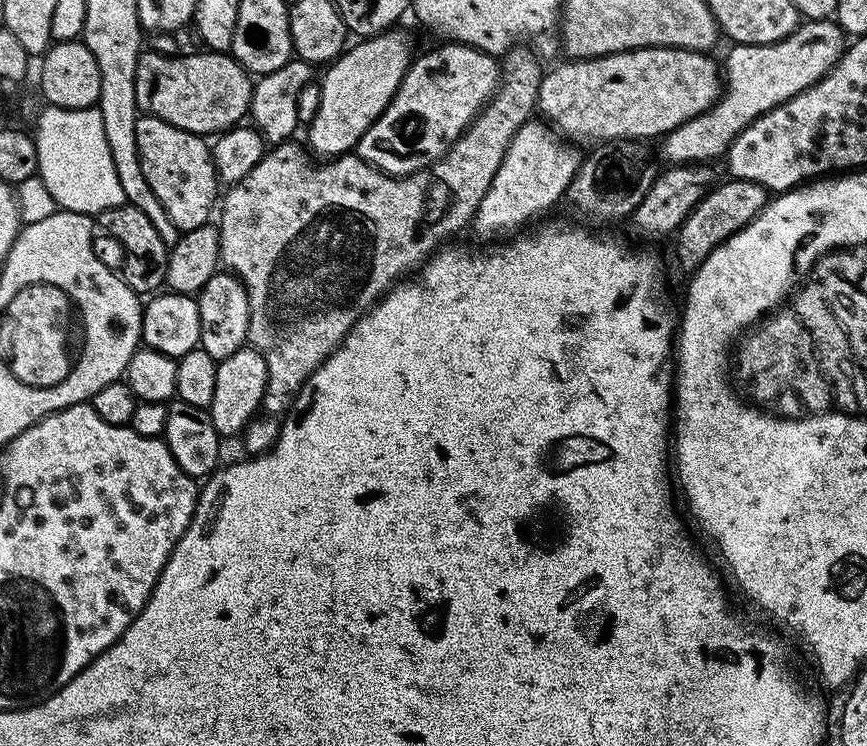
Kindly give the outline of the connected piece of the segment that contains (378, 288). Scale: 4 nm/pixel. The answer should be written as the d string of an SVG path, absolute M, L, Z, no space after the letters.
M517 46L508 49L502 57L502 71L496 93L481 108L471 126L454 141L448 153L440 160L433 162L428 168L412 172L408 176L391 176L390 173L375 168L373 164L366 163L362 157L355 154L334 156L323 162L316 162L320 164L308 164L309 153L303 147L300 149L296 142L285 142L269 147L258 162L258 166L254 166L254 170L250 170L250 174L246 174L246 178L231 185L223 193L222 203L218 208L218 216L220 212L220 220L218 219L220 259L223 267L241 280L248 295L250 326L248 327L247 343L255 348L258 354L262 354L268 375L262 405L265 413L283 414L287 412L292 403L296 401L296 395L300 393L304 383L314 374L314 370L318 370L327 356L348 337L348 332L354 326L354 322L358 322L361 316L373 304L377 303L380 297L397 281L415 273L433 252L437 251L445 242L451 241L453 239L451 236L455 232L460 232L463 228L467 229L471 225L472 218L475 216L486 190L490 190L490 182L494 182L494 174L498 174L498 166L502 166L502 158L506 154L514 134L518 134L520 127L526 121L533 119L534 113L537 111L540 102L540 83L545 74L545 69L540 68L540 63L542 63L541 57L531 47Z

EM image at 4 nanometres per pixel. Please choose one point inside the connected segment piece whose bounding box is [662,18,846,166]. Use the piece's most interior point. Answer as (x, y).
(755, 78)

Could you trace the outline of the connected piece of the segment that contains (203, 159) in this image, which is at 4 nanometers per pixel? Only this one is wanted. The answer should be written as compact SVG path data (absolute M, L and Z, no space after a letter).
M147 114L137 119L136 141L142 174L146 174L146 182L150 182L154 198L162 202L162 210L166 210L170 222L174 222L177 233L198 230L198 226L209 223L211 216L208 215L211 212L213 215L222 188L212 161L209 141L178 126L170 126L170 122L162 118Z

